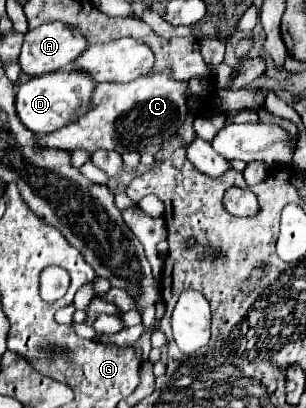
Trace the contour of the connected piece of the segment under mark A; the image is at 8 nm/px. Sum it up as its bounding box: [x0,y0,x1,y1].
[19,22,87,76]

